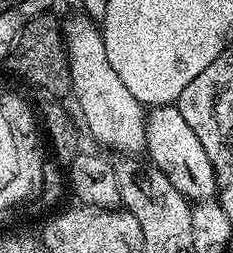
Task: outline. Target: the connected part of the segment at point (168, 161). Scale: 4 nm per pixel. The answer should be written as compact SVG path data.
M174 104L172 106L155 106L145 116L145 150L152 165L171 180L175 188L190 203L208 202L216 195L217 177L211 168L211 160L207 160L207 152L203 152L203 144L199 144L199 136L191 132L187 120L183 120L183 112Z

